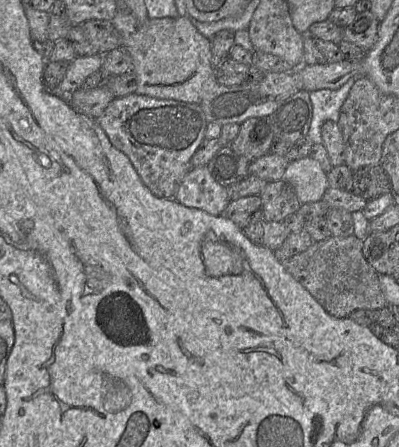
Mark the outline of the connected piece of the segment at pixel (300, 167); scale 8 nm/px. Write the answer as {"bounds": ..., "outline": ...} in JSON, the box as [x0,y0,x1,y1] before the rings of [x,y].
{"bounds":[283,156,329,204],"outline":[[[311,156],[289,162],[283,180],[294,188],[301,204],[322,200],[329,188],[327,173]]]}

